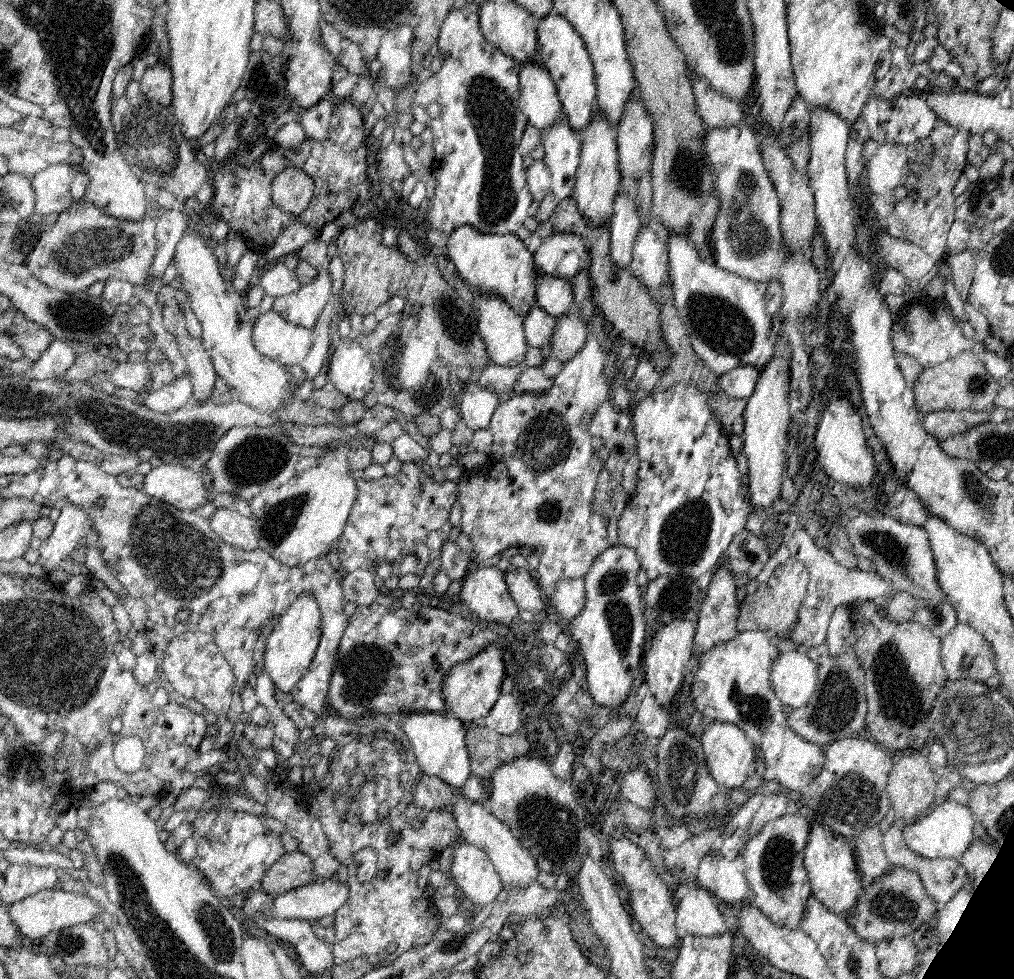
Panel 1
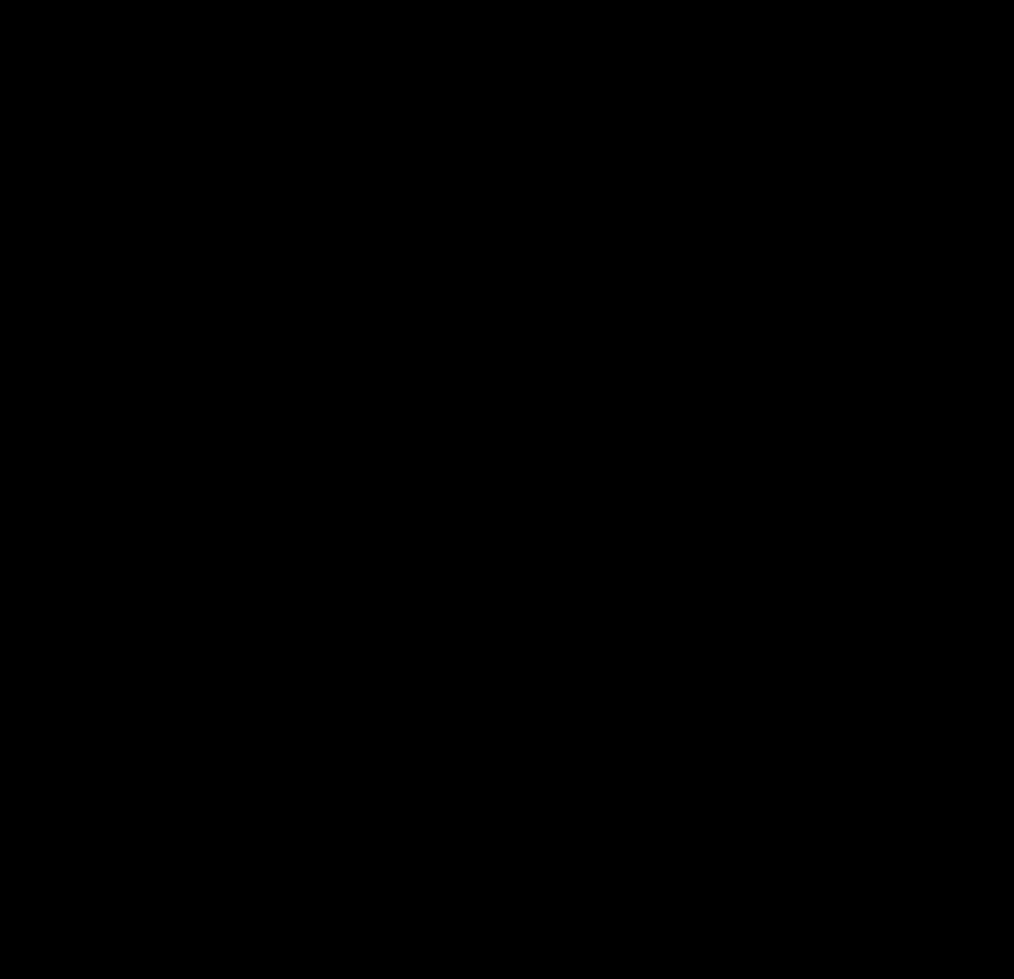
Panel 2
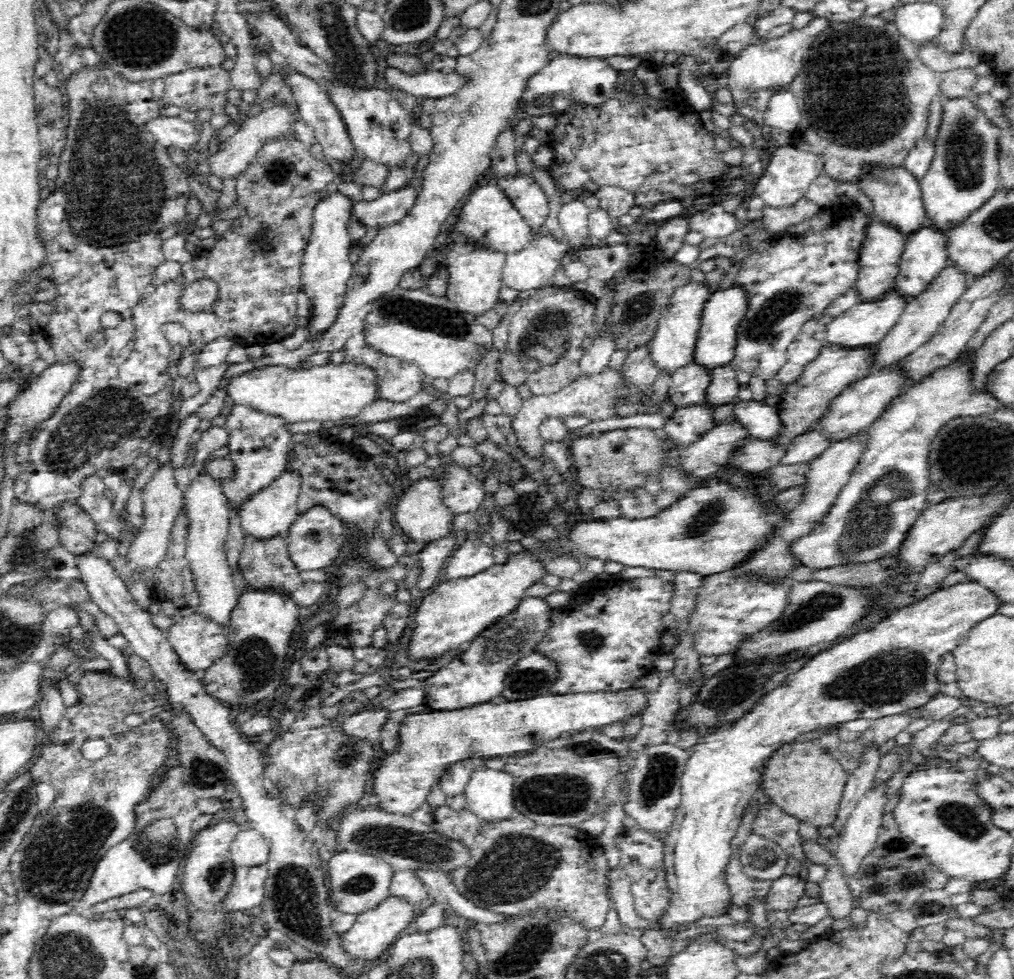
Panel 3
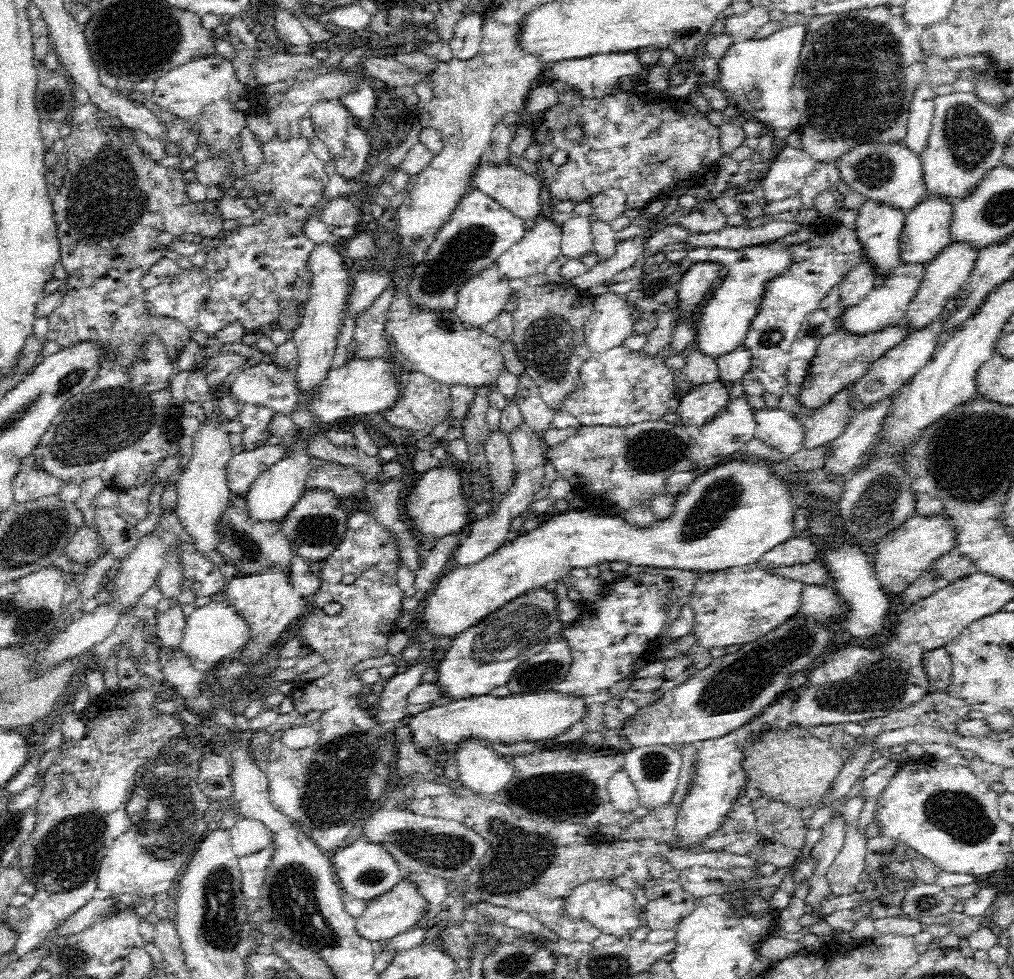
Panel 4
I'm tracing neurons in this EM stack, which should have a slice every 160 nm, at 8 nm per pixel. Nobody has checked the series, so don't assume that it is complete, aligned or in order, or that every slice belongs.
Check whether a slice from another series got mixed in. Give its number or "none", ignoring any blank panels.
none

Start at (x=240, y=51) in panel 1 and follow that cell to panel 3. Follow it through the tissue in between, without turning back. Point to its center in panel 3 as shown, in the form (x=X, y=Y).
(x=687, y=17)

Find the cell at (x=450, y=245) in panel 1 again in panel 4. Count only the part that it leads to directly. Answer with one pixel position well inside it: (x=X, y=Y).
(x=725, y=320)

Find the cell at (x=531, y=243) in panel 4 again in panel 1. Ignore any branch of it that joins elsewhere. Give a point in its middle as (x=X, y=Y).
(x=351, y=368)

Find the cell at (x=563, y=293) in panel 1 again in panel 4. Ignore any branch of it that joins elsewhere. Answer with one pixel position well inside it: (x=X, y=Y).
(x=733, y=368)

